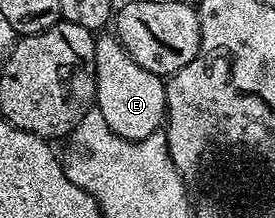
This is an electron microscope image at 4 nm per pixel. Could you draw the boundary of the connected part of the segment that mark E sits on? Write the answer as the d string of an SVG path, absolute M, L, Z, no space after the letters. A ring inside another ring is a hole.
M111 32L100 33L95 39L95 106L116 138L130 142L160 133L167 116L166 81L149 68L141 68Z

